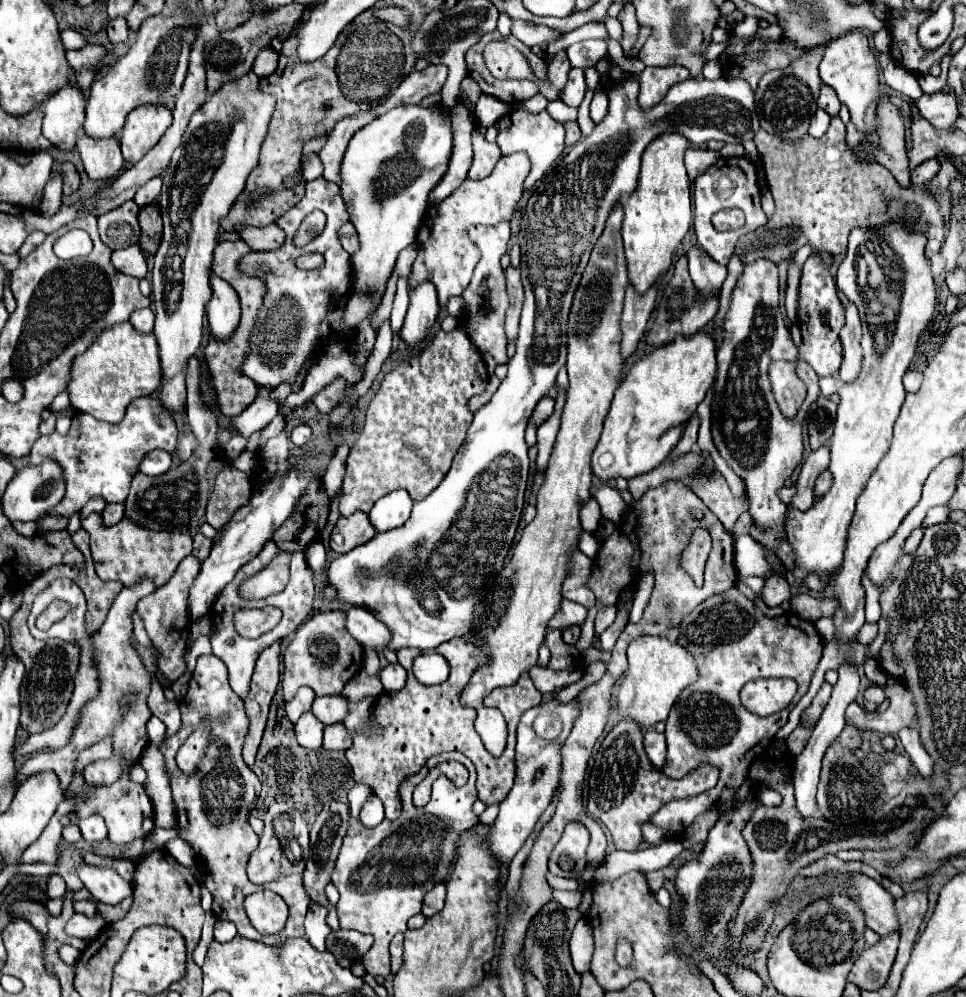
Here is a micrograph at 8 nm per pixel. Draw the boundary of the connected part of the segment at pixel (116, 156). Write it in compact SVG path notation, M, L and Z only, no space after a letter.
M82 131L78 135L76 149L84 161L86 173L92 179L110 179L118 175L124 167L124 157L120 153L118 137L92 139L90 135L84 135Z

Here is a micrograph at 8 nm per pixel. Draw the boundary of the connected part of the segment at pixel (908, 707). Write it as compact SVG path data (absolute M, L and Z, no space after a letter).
M886 684L885 693L890 701L890 707L884 713L868 713L854 701L846 709L846 723L858 727L860 731L878 731L882 735L896 737L898 729L908 727L908 723L916 719L916 709L908 689Z

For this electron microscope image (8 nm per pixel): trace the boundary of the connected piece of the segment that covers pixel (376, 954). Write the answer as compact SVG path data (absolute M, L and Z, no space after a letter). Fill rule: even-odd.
M440 753L428 759L428 763L400 785L402 815L396 821L384 819L378 827L368 829L360 821L350 821L350 829L344 837L332 883L340 891L336 905L340 917L340 929L356 929L374 937L372 949L362 957L362 963L370 975L390 975L390 941L396 933L406 931L406 923L412 915L420 913L424 895L440 881L446 881L450 865L456 857L456 843L462 831L478 825L478 815L472 811L476 795L476 769L462 753ZM454 759L468 767L470 777L464 787L454 787L446 777L434 781L432 799L424 807L412 803L414 787L426 777L432 765Z

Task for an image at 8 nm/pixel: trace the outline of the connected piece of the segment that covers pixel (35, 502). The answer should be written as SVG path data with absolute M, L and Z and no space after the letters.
M46 459L40 465L26 465L20 471L16 471L14 479L6 487L6 493L2 497L2 509L10 521L40 521L46 517L60 499L64 499L64 471L54 459Z

